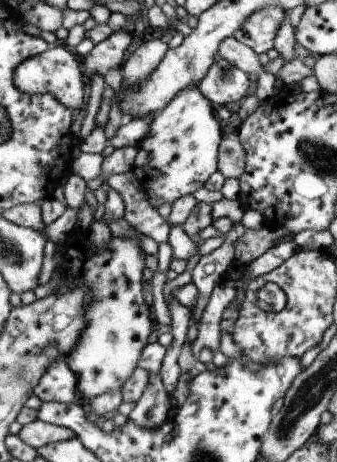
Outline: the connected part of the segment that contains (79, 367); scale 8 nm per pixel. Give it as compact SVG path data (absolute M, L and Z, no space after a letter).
M75 228L66 244L58 245L63 258L55 272L63 278L61 285L51 294L65 294L73 288L87 284L93 292L93 302L85 312L87 328L83 330L79 344L67 356L67 364L78 375L78 390L87 402L101 394L123 391L124 385L138 369L143 349L149 343L151 332L157 329L151 304L145 302L143 270L145 256L143 235L141 238L115 238L111 235L104 245L94 245L86 235L88 229Z

